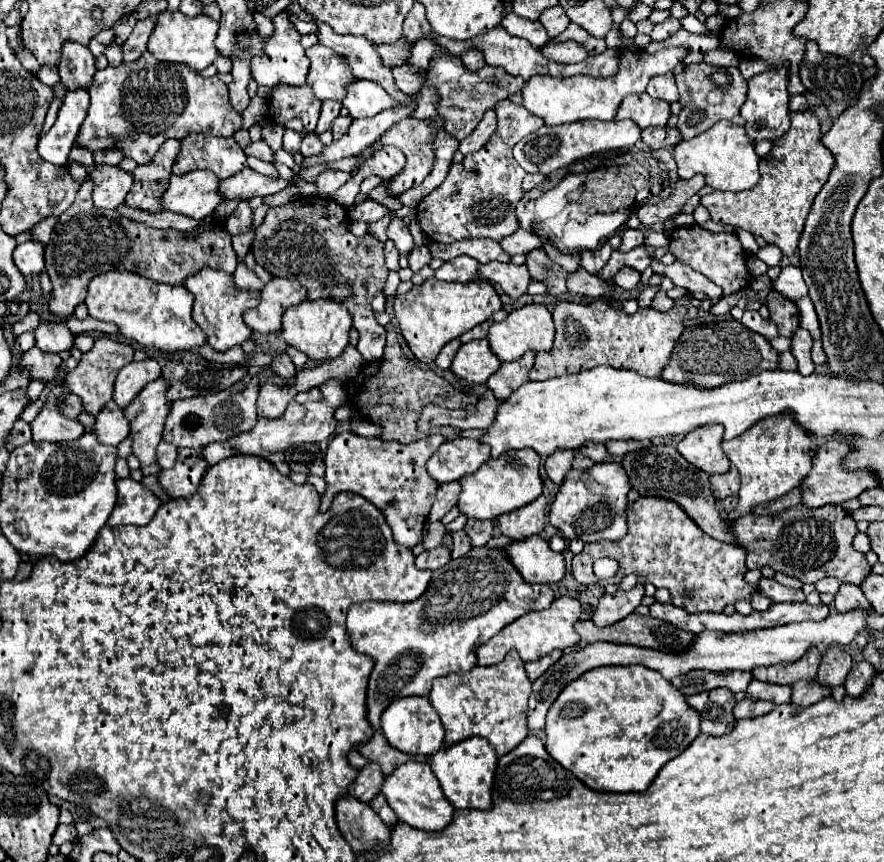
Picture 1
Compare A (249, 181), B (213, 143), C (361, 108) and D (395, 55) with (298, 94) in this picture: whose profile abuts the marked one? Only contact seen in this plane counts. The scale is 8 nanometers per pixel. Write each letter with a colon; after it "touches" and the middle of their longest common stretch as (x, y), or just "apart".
A: apart
B: apart
C: apart
D: apart

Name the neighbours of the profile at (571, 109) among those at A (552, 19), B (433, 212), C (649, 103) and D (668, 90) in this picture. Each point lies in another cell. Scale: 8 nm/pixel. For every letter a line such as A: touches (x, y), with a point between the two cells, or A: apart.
A: apart
B: touches (533, 113)
C: touches (626, 97)
D: touches (656, 75)

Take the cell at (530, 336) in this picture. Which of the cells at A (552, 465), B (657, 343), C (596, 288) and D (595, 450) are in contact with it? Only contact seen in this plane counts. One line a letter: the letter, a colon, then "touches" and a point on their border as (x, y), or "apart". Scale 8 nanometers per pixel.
A: apart
B: touches (554, 336)
C: apart
D: apart

